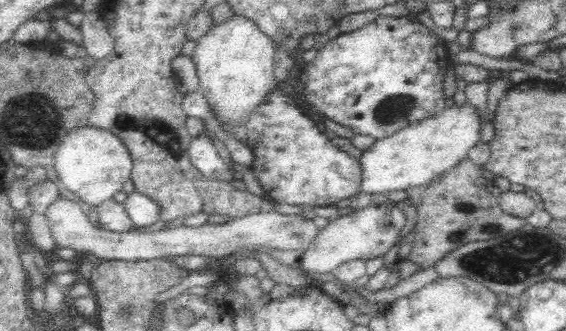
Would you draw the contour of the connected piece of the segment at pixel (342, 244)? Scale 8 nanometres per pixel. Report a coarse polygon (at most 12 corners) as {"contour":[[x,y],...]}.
{"contour":[[375,204],[330,219],[300,269],[332,273],[384,257],[406,217]]}

